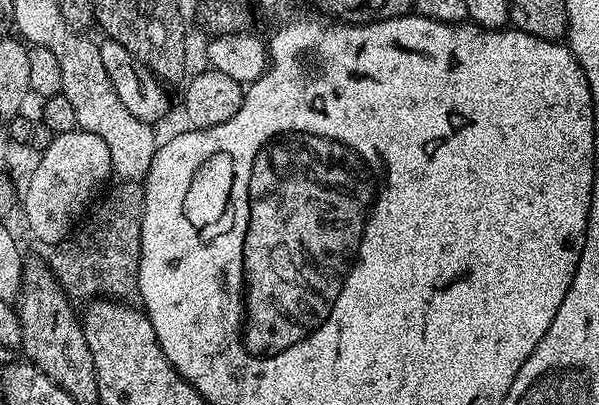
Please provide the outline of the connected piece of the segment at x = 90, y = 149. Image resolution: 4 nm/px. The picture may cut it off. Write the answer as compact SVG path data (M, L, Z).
M76 127L71 133L55 134L48 149L40 152L37 159L27 190L21 193L21 209L23 205L28 231L47 247L53 247L76 228L93 198L108 184L107 176L110 178L113 173L109 147L105 147L105 139Z

